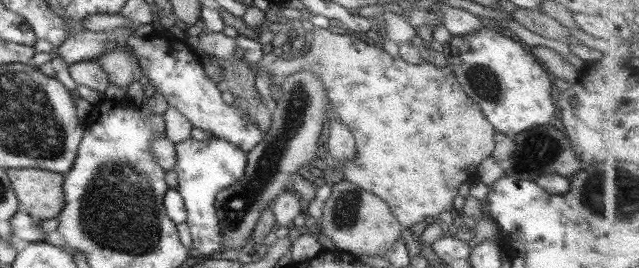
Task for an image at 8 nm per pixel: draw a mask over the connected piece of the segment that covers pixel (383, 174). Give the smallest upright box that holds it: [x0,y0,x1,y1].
[306,28,496,229]

